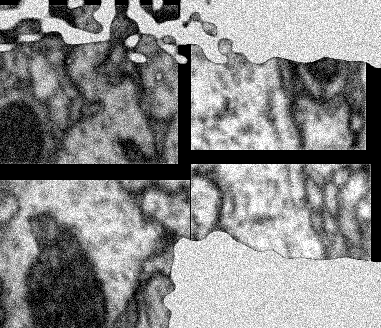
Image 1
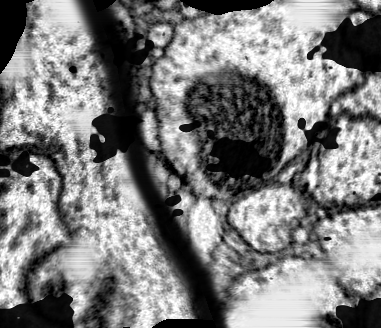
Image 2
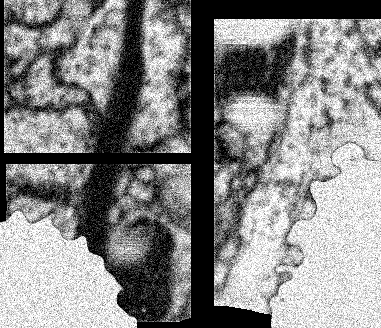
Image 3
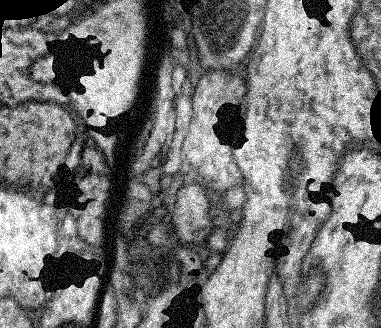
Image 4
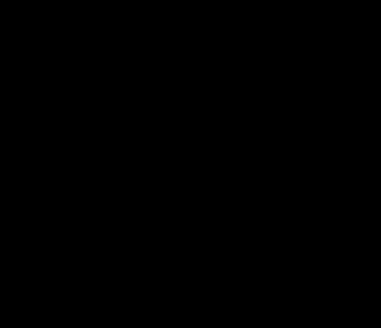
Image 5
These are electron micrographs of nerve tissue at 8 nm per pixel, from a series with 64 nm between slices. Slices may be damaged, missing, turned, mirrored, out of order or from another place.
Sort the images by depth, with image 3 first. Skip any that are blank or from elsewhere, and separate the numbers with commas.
3, 1, 2, 4

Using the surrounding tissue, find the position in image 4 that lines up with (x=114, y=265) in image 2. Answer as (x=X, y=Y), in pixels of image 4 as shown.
(x=271, y=283)

